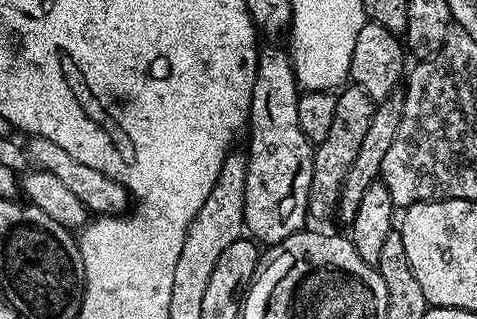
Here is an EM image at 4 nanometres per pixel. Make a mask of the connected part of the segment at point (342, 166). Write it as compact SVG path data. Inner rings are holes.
M347 85L335 95L337 109L333 112L333 125L329 129L329 137L321 141L314 148L315 160L313 161L313 181L309 185L309 201L307 202L307 214L312 220L327 219L336 214L339 206L339 194L341 185L345 181L345 175L353 165L353 157L357 157L357 149L361 140L365 138L369 124L373 121L377 103L354 85Z

